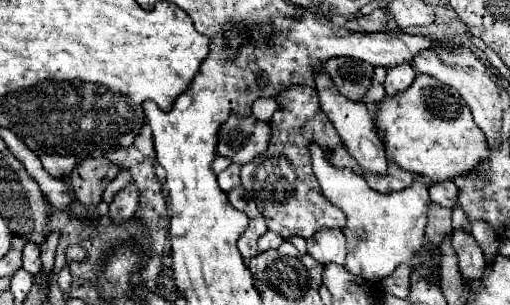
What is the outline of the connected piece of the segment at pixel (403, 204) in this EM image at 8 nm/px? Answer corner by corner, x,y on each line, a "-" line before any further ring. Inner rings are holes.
317,143
309,145
311,151
311,163
313,173
319,181
321,193
347,215
347,225
343,227
343,233
347,237
347,261
345,267
365,277
367,281
381,281
389,277
401,263
409,263
427,247
425,239
425,223
427,215
423,211
423,205
427,209
427,185
419,179
403,191
393,193
379,193
371,189
361,173
355,173
351,169
337,169
327,159
329,153
319,147

